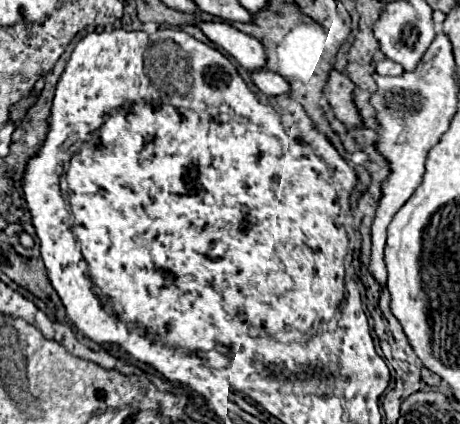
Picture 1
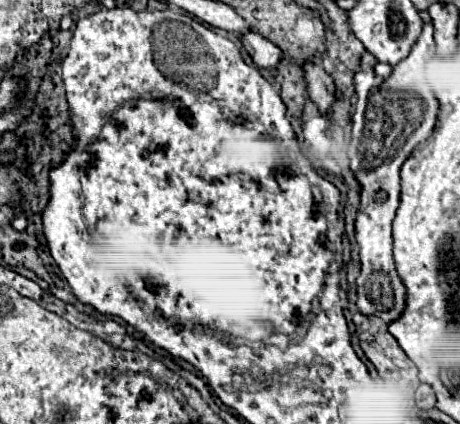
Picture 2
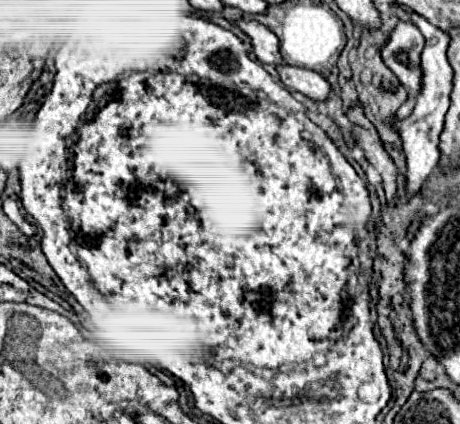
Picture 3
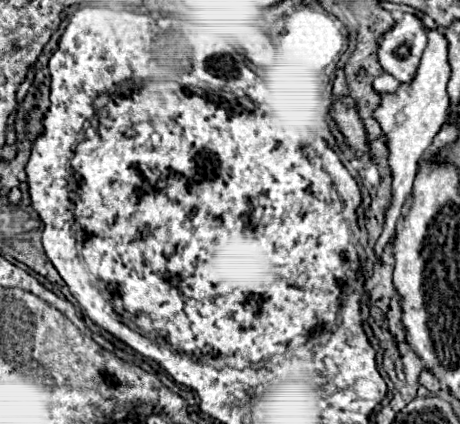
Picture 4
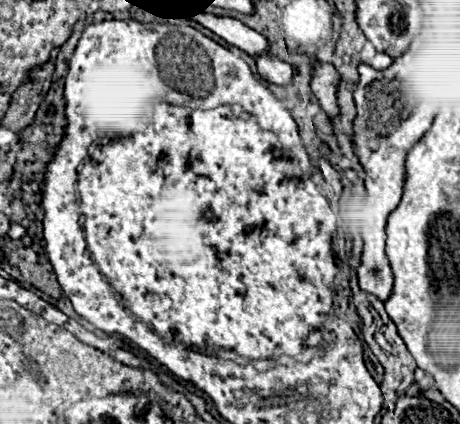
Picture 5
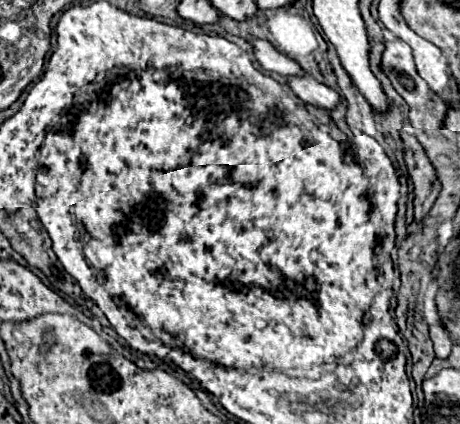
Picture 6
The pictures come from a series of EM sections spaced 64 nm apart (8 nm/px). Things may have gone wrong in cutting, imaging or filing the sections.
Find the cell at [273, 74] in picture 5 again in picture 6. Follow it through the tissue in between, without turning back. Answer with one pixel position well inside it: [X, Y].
[308, 90]

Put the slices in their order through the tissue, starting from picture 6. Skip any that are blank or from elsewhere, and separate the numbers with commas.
6, 3, 4, 1, 5, 2

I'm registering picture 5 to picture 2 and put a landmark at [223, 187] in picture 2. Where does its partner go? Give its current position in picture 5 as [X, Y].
[227, 200]

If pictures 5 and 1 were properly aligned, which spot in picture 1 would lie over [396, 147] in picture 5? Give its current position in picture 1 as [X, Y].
[408, 146]

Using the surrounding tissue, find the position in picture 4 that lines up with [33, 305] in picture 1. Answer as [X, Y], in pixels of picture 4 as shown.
[32, 276]

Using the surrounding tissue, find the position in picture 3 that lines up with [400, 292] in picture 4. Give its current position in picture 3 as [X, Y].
[402, 292]

